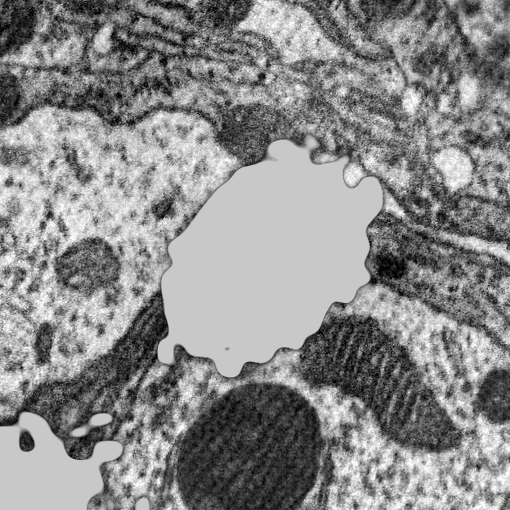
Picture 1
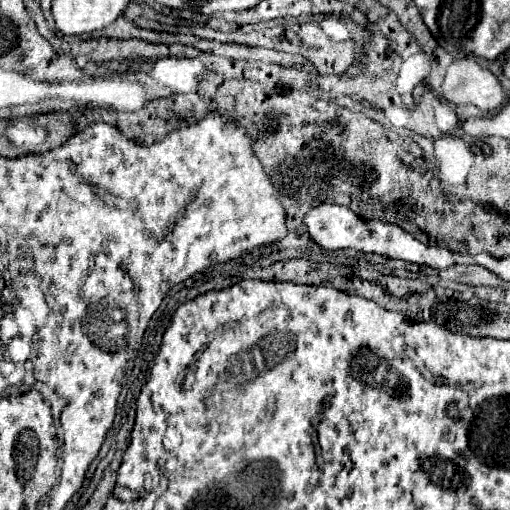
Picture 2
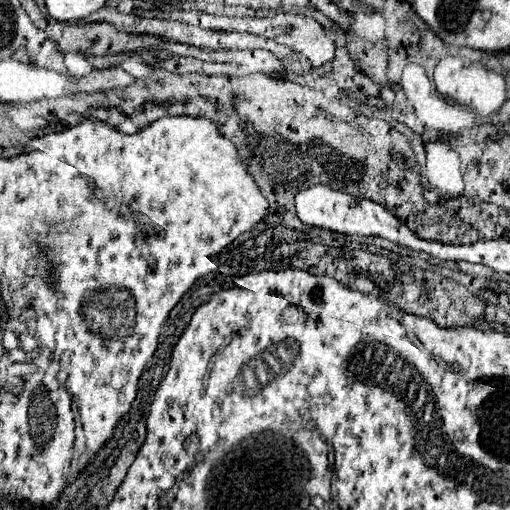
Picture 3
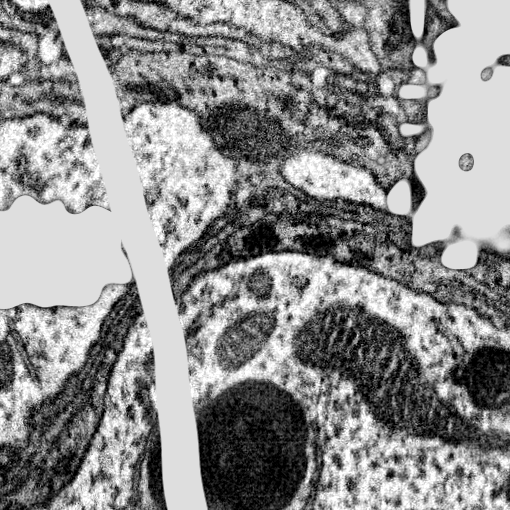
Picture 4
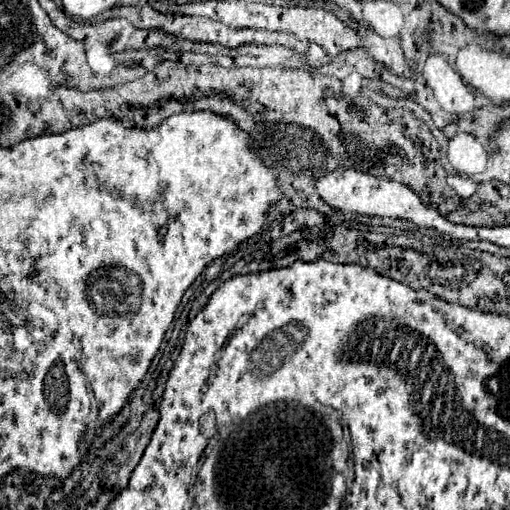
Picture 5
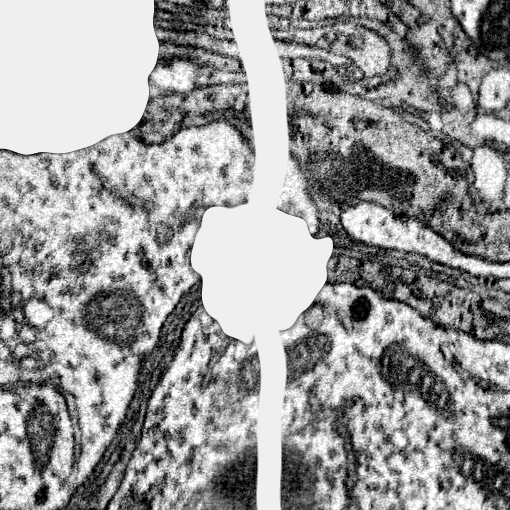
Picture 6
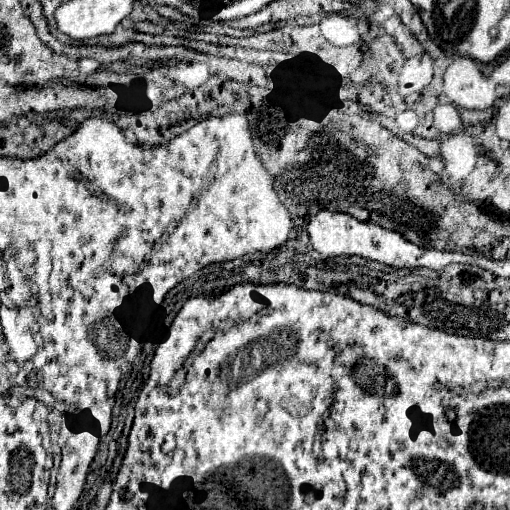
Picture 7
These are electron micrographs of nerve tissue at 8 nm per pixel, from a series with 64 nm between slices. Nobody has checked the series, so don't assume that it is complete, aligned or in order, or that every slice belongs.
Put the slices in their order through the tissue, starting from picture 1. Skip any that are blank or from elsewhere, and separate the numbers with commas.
1, 4, 5, 3, 6, 2, 7

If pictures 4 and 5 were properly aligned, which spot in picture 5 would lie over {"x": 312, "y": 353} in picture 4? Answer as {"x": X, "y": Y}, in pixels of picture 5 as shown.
{"x": 346, "y": 361}

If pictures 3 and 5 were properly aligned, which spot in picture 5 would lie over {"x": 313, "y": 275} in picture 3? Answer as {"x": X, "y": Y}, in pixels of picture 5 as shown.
{"x": 341, "y": 266}

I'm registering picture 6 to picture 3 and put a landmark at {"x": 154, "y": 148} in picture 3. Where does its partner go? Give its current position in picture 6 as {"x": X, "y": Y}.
{"x": 175, "y": 156}

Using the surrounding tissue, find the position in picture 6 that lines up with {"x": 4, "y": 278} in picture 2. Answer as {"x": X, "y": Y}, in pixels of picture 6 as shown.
{"x": 14, "y": 275}

